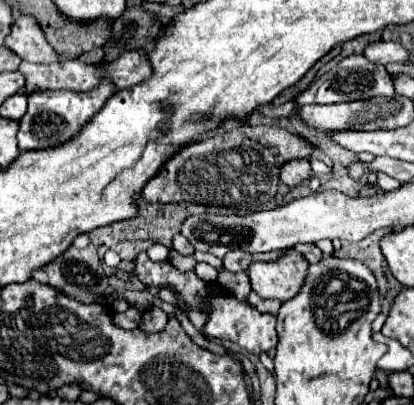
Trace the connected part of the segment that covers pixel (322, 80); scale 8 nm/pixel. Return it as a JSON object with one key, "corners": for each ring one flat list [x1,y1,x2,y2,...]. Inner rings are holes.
{"corners":[[354,54,354,56,348,56,342,62,338,62,330,72,320,76,308,90,298,94,294,98,294,104,296,106,304,106,304,104,310,104,310,102,334,104,334,102,368,100,368,98,374,98,374,96,390,96,390,98,394,98,396,96,394,78,392,78,392,74,386,72,384,66,370,64,362,54]]}

